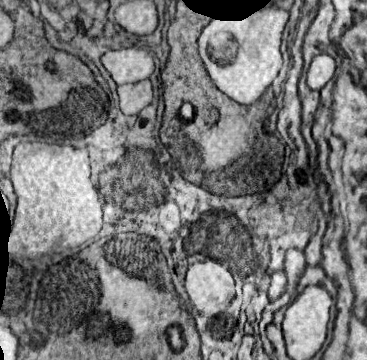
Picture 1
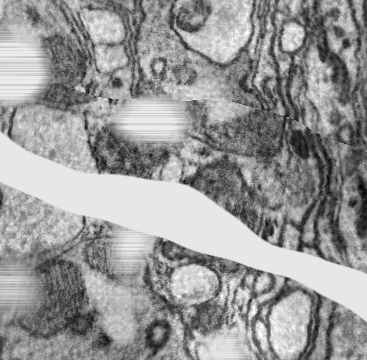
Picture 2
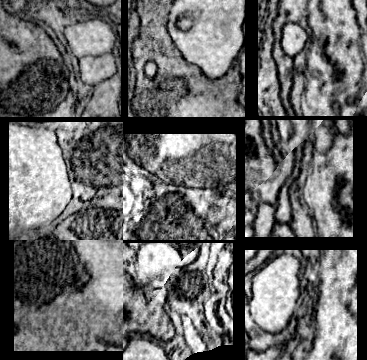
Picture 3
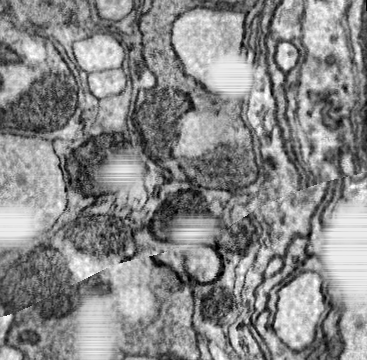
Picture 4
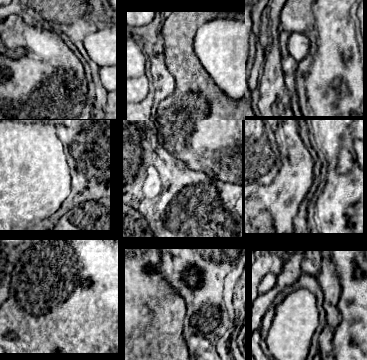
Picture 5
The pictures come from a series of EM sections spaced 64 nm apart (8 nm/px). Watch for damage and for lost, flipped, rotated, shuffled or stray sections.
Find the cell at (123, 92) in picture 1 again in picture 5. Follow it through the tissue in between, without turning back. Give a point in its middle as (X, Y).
(131, 91)

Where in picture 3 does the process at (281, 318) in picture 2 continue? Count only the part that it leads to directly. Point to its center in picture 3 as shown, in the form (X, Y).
(276, 291)

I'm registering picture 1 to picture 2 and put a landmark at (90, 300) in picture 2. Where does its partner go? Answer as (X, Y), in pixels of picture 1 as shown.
(110, 296)

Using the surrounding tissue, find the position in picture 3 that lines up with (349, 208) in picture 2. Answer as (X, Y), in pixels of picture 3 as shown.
(320, 179)

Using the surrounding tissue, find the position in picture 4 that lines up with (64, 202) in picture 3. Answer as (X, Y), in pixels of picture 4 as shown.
(59, 211)

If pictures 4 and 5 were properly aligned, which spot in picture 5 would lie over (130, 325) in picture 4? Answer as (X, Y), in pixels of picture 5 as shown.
(111, 322)

